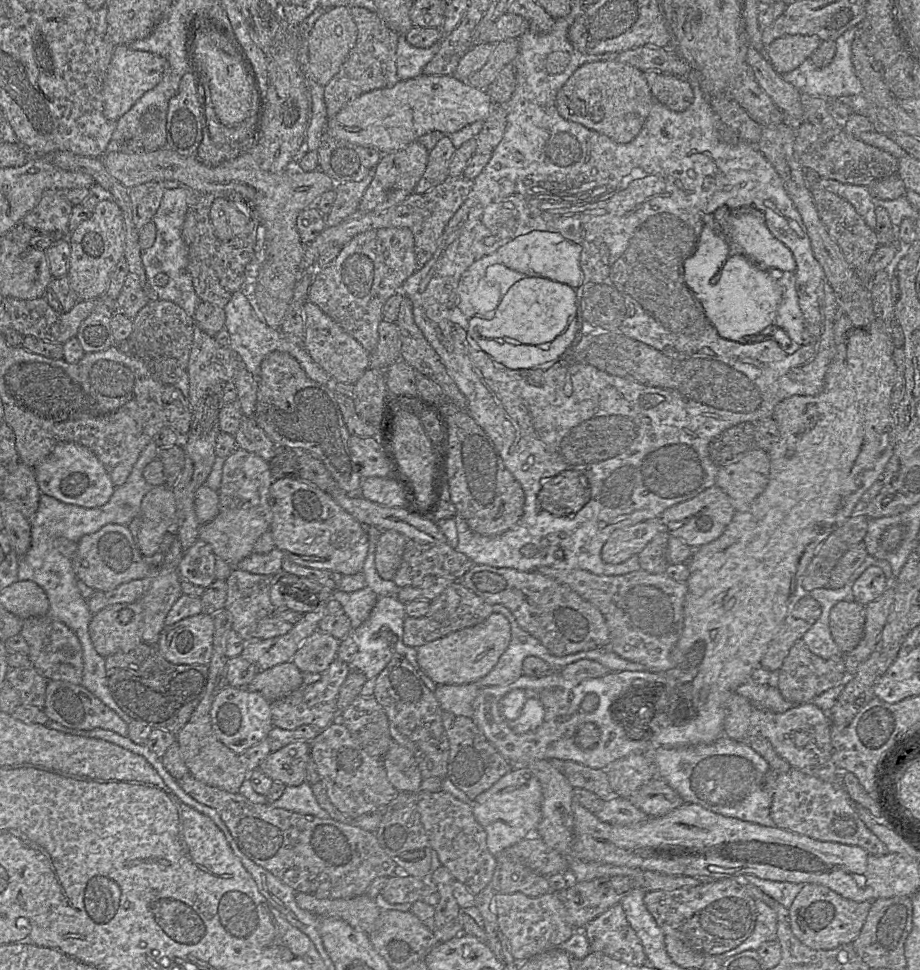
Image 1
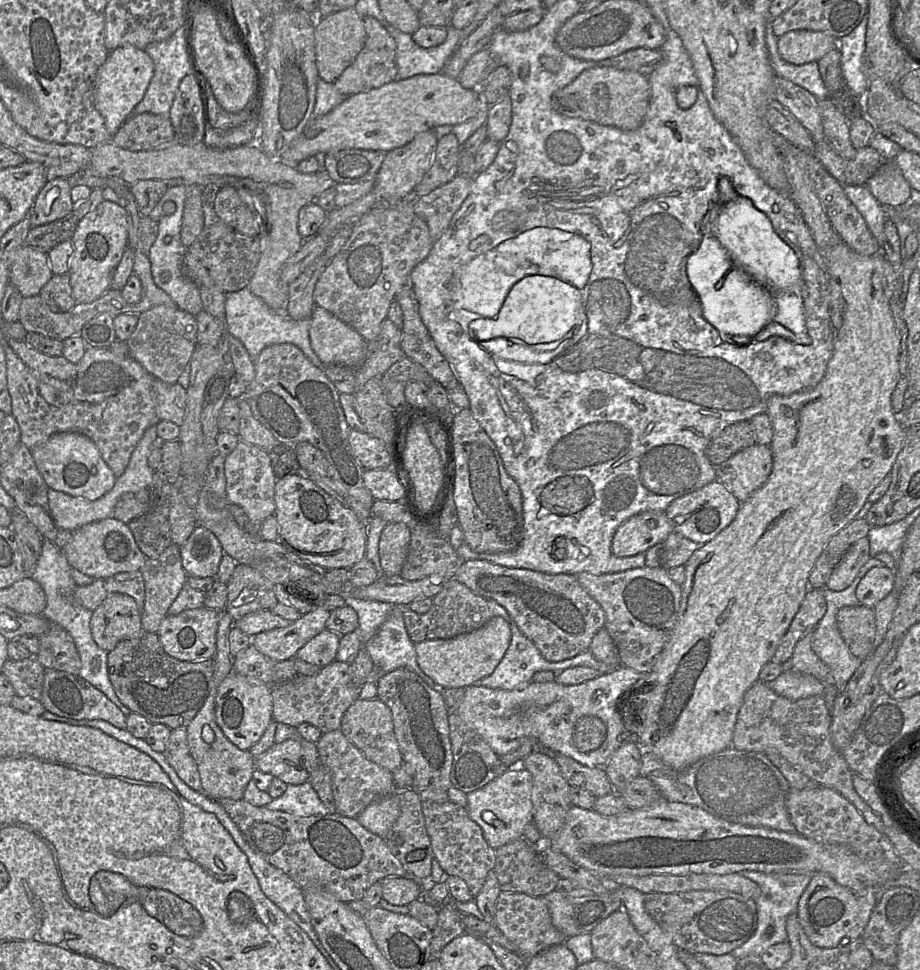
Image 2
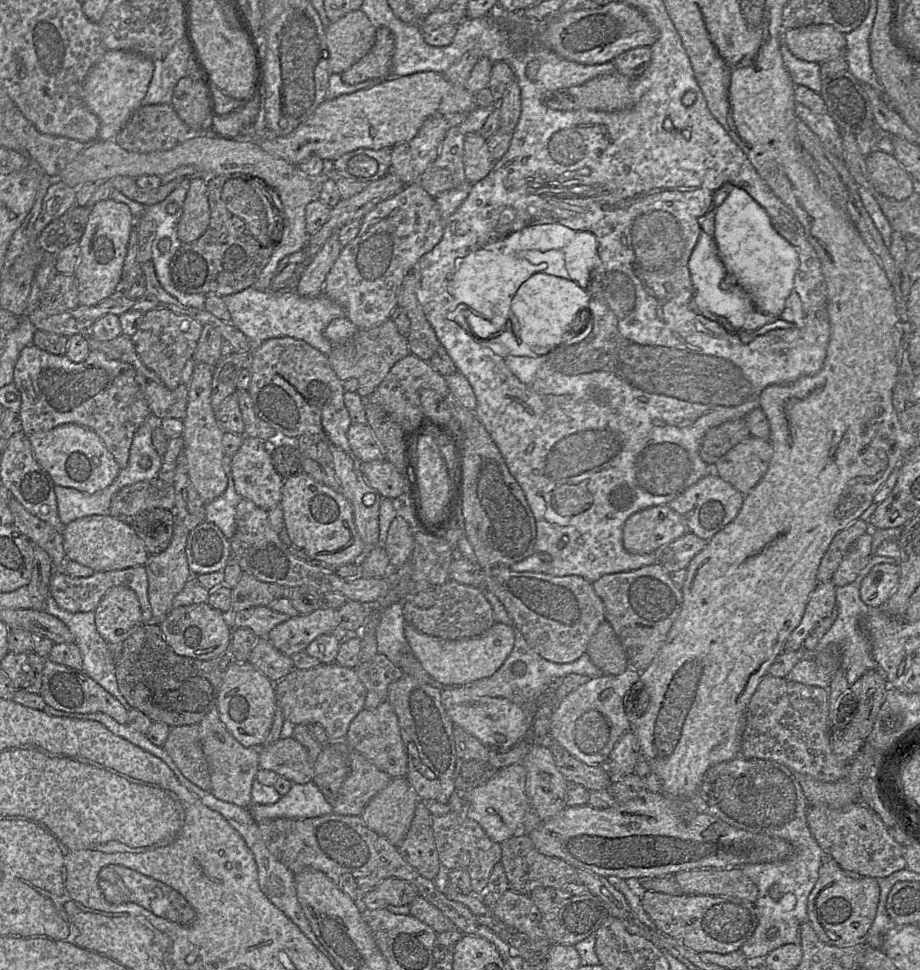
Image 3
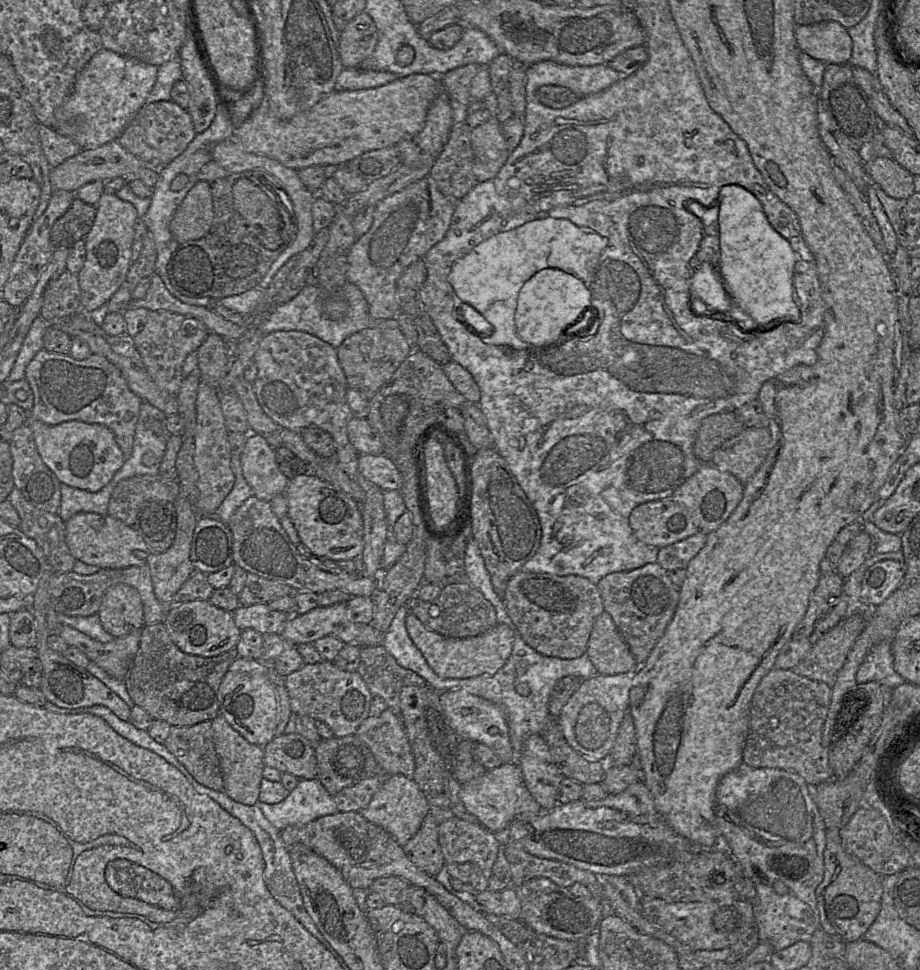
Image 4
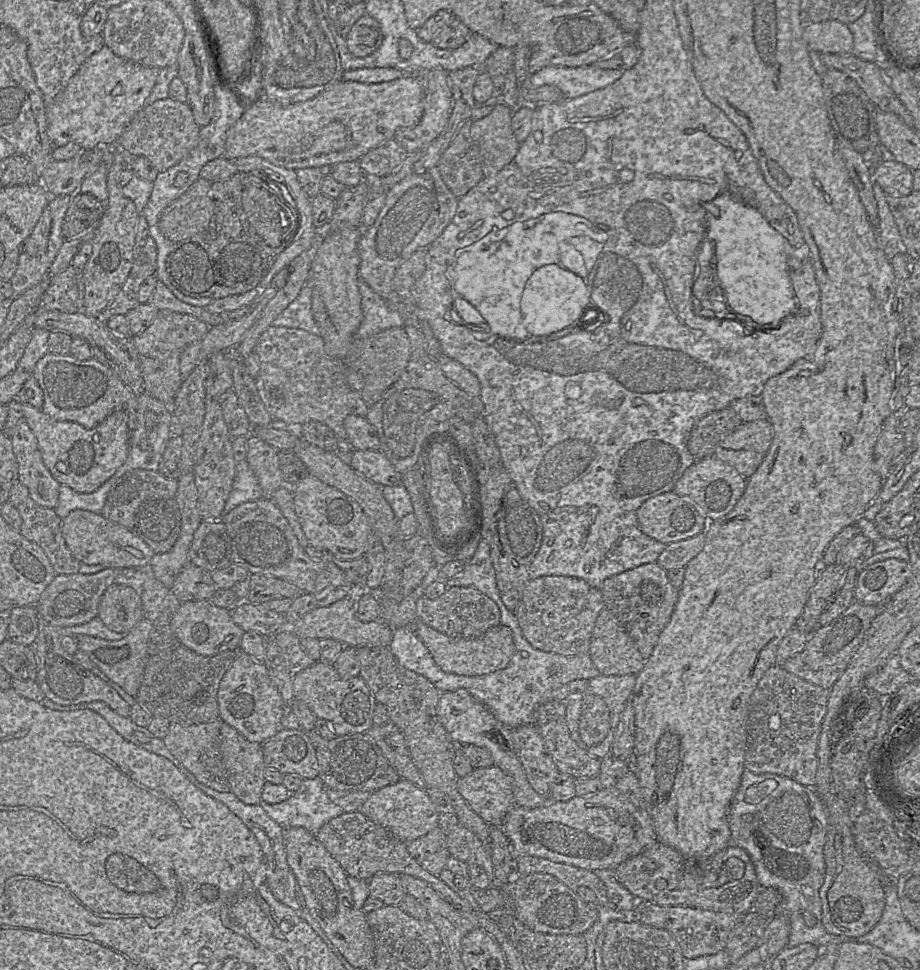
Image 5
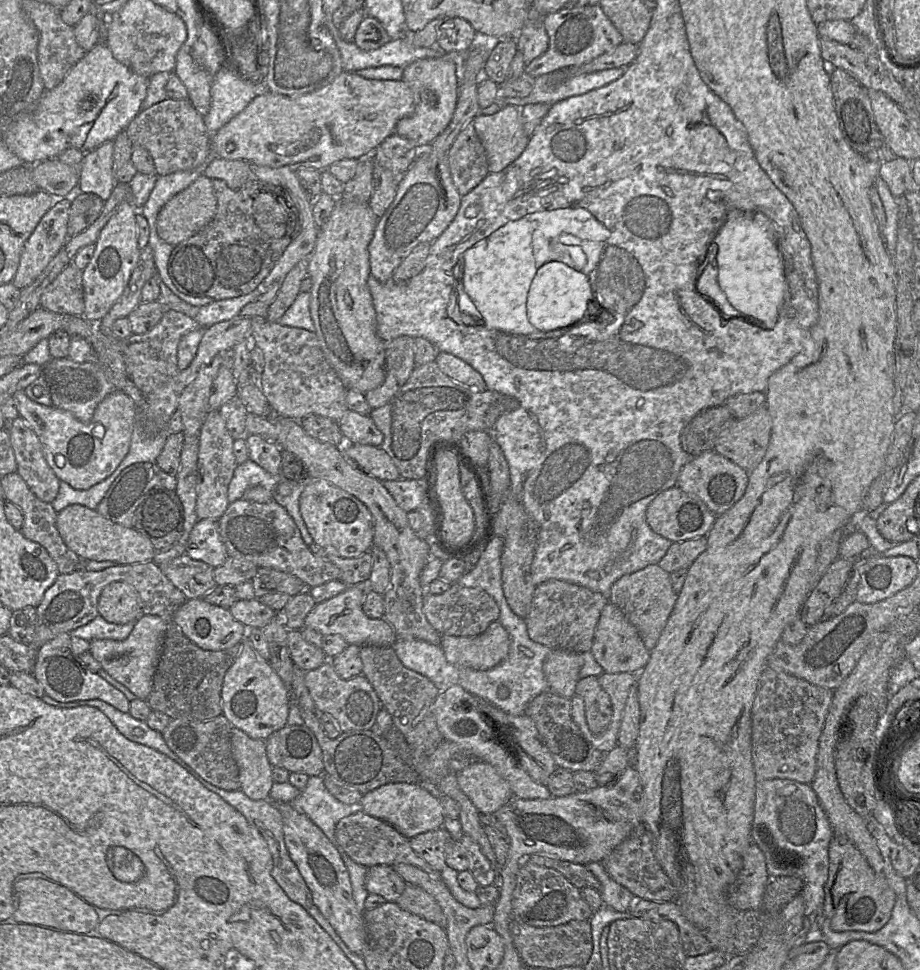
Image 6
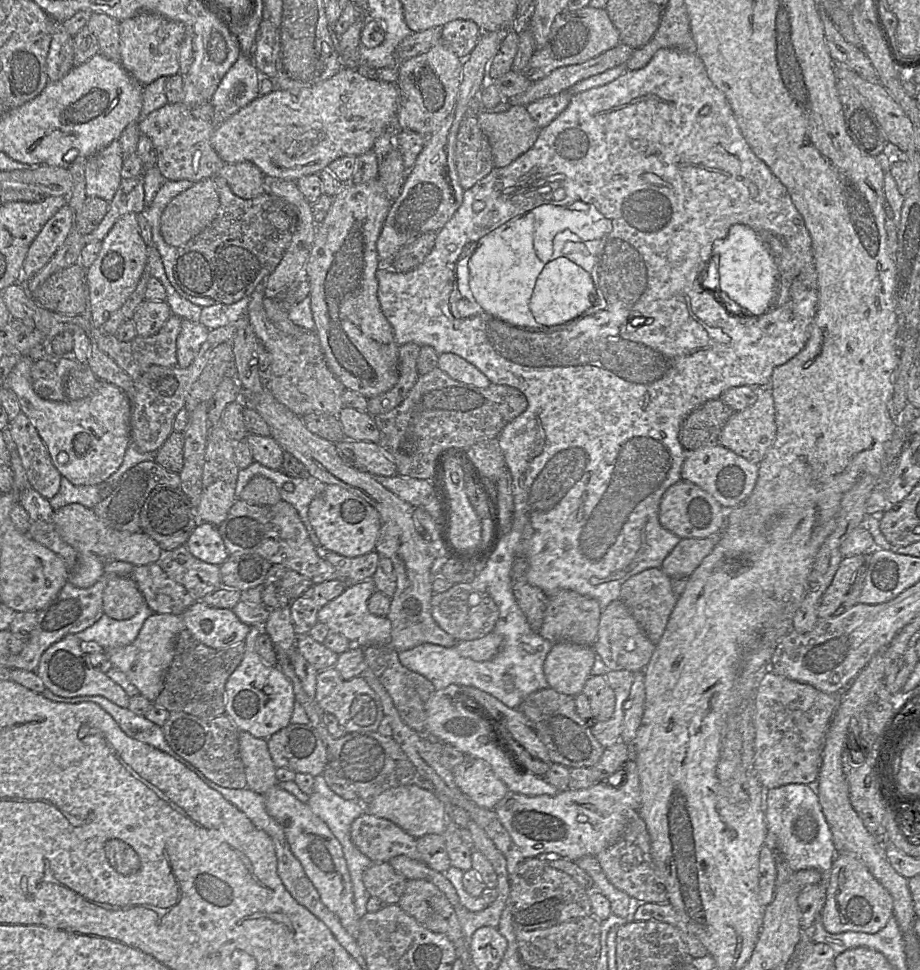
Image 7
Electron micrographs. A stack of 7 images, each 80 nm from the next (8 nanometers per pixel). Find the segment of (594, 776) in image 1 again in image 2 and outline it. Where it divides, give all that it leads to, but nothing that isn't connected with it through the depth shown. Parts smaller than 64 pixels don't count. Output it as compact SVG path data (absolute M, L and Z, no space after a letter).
M555 754L555 761L570 786L586 789L595 797L614 792L604 767L589 768L562 754Z

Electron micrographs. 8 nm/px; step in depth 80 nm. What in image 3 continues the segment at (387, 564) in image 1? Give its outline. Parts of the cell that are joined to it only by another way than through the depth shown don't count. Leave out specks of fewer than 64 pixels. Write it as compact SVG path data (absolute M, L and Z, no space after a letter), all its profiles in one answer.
M396 516L389 526L384 546L391 569L398 569L405 564L411 556L413 543L412 527L402 516Z

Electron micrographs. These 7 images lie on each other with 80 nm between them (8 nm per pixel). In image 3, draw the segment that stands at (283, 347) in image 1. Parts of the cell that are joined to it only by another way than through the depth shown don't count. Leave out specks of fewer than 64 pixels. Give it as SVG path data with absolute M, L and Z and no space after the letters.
M251 286L240 292L222 296L222 299L230 312L231 323L252 343L252 351L254 347L258 347L268 339L288 336L303 340L328 356L334 345L324 337L323 331L332 320L345 317L344 309L326 296L320 295L315 298L309 298L299 295L294 289L276 292L271 290L259 291Z

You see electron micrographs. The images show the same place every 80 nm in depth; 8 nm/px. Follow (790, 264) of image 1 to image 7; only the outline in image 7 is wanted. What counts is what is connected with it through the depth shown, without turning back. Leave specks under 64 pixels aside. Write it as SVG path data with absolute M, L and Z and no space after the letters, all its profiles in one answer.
M746 225L730 227L725 238L713 243L719 255L719 287L749 314L759 316L774 304L778 292L778 270L774 259L759 234Z

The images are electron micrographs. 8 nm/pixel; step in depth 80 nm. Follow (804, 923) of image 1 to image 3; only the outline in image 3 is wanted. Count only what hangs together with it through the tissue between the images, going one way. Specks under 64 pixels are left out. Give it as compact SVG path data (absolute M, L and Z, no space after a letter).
M825 856L808 897L808 921L822 942L838 947L854 945L865 939L876 915L879 895L877 879L848 872Z

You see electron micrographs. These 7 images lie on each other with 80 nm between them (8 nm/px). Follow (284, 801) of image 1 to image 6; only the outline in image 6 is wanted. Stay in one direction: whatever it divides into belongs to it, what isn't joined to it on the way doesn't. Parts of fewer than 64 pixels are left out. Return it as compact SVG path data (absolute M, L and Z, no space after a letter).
M309 776L305 787L289 804L309 817L333 843L337 822L359 810L359 804L344 804L331 795L322 776Z

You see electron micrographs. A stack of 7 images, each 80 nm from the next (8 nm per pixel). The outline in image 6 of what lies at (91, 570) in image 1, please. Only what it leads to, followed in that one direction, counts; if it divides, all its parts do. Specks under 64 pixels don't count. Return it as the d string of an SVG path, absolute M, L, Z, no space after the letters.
M72 504L57 513L56 526L67 547L83 561L112 561L117 565L153 561L157 551L134 528L127 528L100 515L96 509Z

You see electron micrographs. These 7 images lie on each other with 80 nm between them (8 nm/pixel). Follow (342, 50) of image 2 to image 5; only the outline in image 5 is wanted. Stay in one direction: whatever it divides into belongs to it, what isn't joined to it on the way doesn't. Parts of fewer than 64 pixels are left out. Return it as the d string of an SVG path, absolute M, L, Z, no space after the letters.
M365 14L356 21L345 40L350 53L361 58L379 48L383 40L383 33L379 23Z

